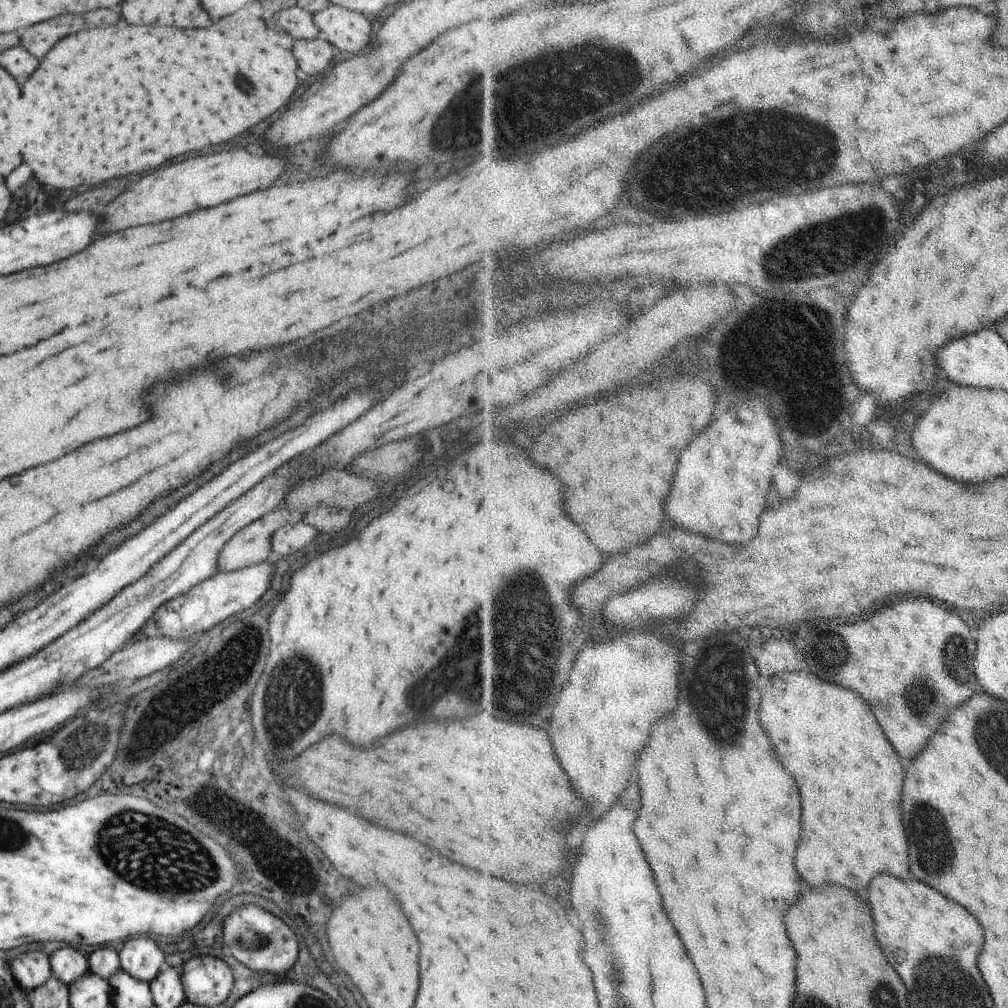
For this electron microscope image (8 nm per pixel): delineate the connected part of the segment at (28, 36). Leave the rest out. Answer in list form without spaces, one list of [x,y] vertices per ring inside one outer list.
[[[110,8],[106,10],[96,10],[96,12],[86,12],[86,14],[62,14],[52,20],[34,24],[24,30],[20,44],[38,60],[44,60],[48,50],[64,36],[80,32],[88,26],[110,26],[114,24],[114,12]]]

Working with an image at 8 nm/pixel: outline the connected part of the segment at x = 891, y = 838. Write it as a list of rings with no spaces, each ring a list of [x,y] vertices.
[[[805,666],[800,670],[781,672],[774,675],[771,680],[771,685],[766,688],[763,693],[762,701],[762,722],[766,724],[766,730],[770,732],[774,744],[778,744],[778,752],[782,756],[782,762],[790,768],[790,772],[794,772],[796,780],[800,782],[802,788],[802,798],[804,798],[804,812],[806,812],[806,832],[802,836],[802,852],[798,854],[798,870],[802,872],[802,876],[814,886],[824,886],[824,884],[842,884],[848,886],[852,890],[858,888],[868,888],[872,884],[872,880],[882,874],[888,872],[902,878],[902,880],[914,880],[916,876],[912,874],[910,868],[910,838],[906,832],[906,824],[904,824],[904,812],[902,812],[902,796],[904,796],[904,784],[906,784],[906,760],[899,750],[894,748],[894,744],[890,742],[890,738],[886,736],[884,728],[880,726],[878,716],[874,714],[874,710],[870,708],[870,704],[862,698],[862,694],[844,688],[840,684],[834,684],[830,680],[820,678],[818,674],[810,672],[810,668]]]

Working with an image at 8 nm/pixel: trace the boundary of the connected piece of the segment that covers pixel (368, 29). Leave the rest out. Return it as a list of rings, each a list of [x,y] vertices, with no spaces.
[[[330,2],[312,16],[323,38],[340,52],[360,52],[372,40],[372,26],[362,13]]]

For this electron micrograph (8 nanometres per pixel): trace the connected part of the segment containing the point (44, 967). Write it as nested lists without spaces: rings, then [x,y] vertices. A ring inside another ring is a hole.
[[[24,952],[10,964],[17,983],[28,992],[44,984],[52,975],[48,958],[42,952]]]

